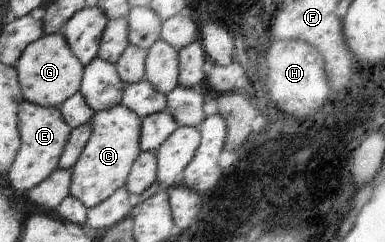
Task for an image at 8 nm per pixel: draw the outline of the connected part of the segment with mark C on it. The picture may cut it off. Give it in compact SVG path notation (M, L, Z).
M126 105L97 111L91 122L93 133L73 168L71 195L79 198L88 208L102 204L127 184L132 167L142 152L140 139L143 119Z

